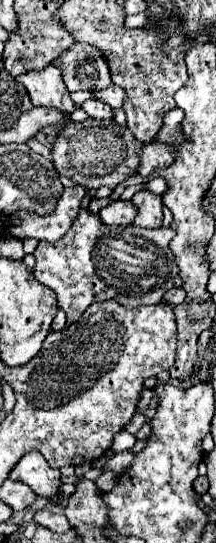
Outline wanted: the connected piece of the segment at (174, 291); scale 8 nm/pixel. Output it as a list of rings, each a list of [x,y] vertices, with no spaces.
[[[171,288],[171,290],[167,290],[165,296],[163,296],[163,302],[171,304],[171,306],[181,304],[183,300],[185,300],[185,292],[183,292],[183,288]]]

